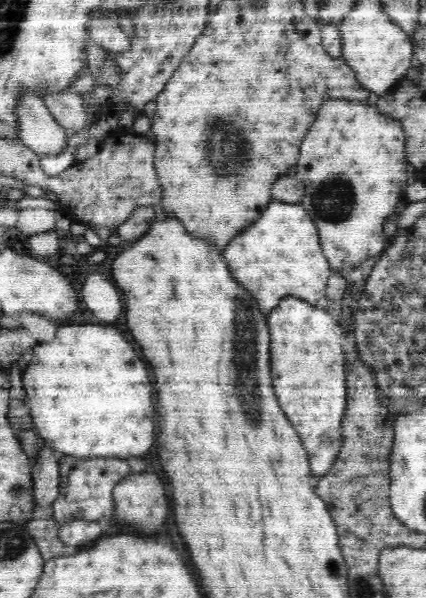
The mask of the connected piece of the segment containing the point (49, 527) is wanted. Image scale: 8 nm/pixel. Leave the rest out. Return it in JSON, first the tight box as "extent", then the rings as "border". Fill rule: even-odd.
{"extent":[27,517,66,560],"border":[[[53,517],[46,520],[33,520],[28,524],[27,530],[46,560],[66,554],[66,545],[59,539],[60,527],[61,524]]]}

